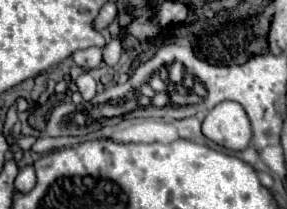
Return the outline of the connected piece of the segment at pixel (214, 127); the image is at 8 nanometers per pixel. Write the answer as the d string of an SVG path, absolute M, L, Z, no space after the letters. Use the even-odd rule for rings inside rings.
M225 100L217 104L203 120L203 134L229 150L245 150L251 140L251 124L241 104Z

